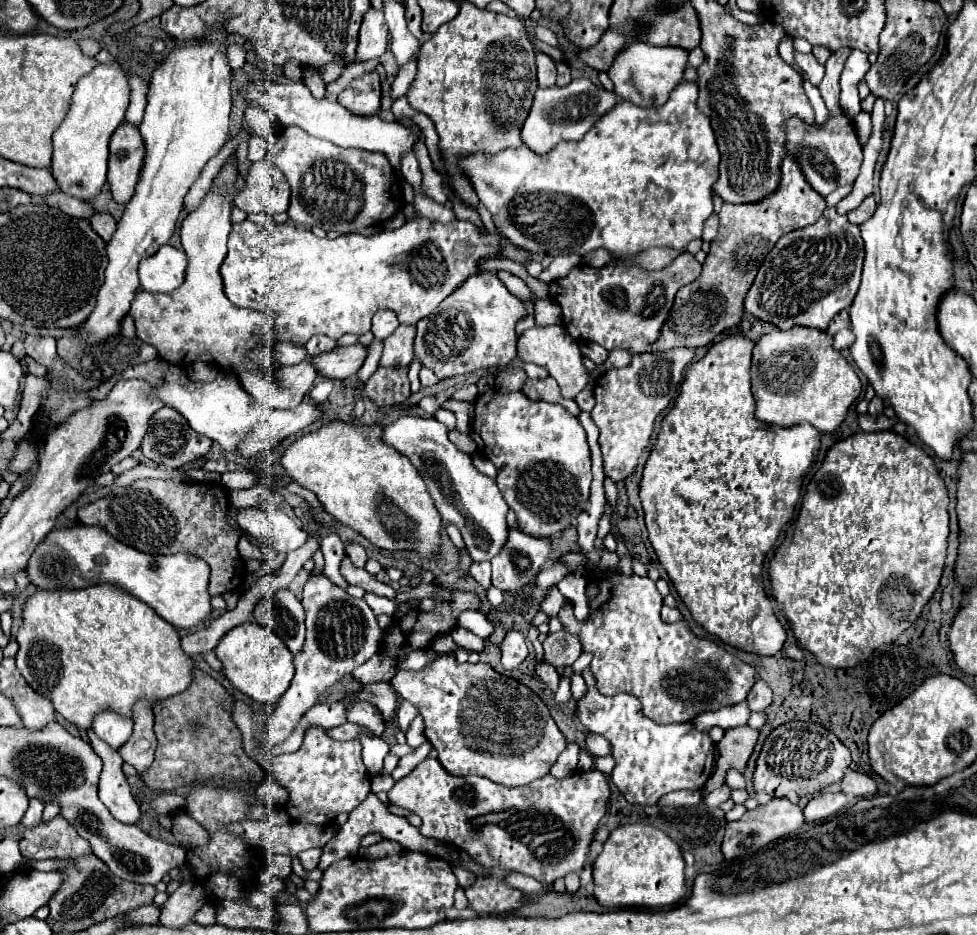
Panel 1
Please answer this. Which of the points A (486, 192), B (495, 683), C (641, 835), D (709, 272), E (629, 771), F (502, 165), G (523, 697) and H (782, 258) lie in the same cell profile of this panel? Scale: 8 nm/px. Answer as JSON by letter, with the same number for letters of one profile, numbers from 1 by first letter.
{"A":1,"B":2,"C":3,"D":4,"E":5,"F":1,"G":2,"H":6}

